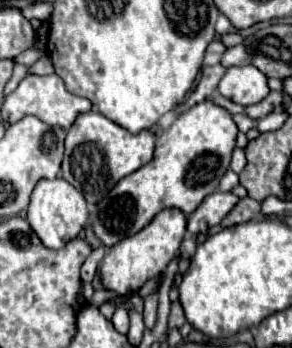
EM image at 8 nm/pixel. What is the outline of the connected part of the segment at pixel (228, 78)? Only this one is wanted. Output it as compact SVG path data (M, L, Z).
M255 66L227 68L227 74L221 78L217 90L221 96L241 106L257 104L269 94L267 76L261 74Z

